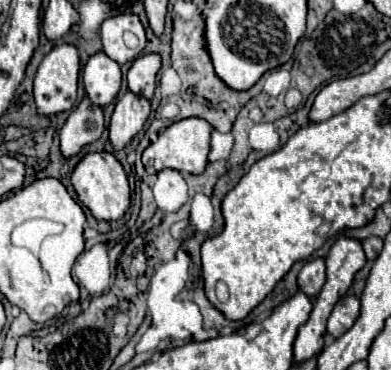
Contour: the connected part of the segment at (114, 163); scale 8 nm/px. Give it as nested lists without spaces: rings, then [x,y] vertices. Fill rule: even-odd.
[[[95,151],[95,153],[83,155],[81,161],[77,163],[77,167],[71,173],[71,183],[73,183],[81,203],[91,209],[95,219],[117,221],[119,217],[123,217],[123,213],[129,207],[131,191],[129,191],[127,175],[125,175],[121,163],[115,159],[115,155],[111,155],[107,151]]]

